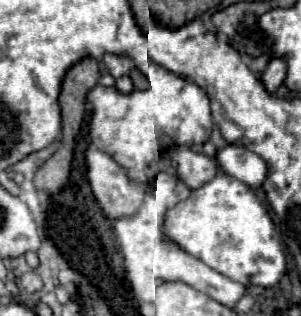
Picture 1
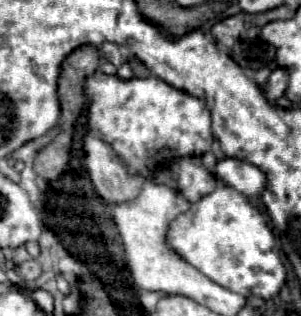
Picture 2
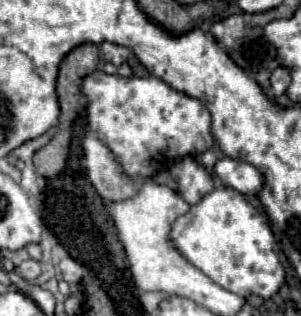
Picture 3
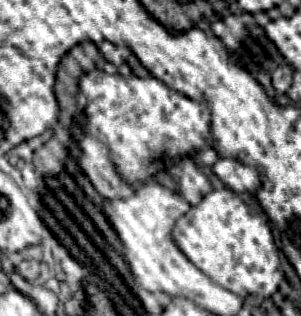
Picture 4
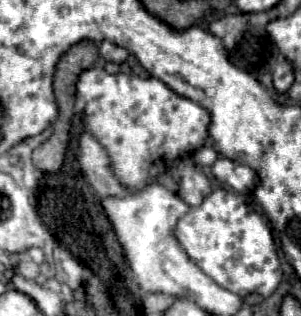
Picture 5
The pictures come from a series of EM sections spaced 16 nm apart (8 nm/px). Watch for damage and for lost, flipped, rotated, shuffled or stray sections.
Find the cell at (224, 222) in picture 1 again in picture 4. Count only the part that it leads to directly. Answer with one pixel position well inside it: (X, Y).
(224, 237)

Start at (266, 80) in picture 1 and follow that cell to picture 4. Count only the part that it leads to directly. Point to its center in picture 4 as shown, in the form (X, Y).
(281, 81)

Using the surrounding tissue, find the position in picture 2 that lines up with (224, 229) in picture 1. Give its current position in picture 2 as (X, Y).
(224, 241)

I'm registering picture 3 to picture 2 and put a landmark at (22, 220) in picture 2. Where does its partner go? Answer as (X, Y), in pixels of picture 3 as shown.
(22, 220)

